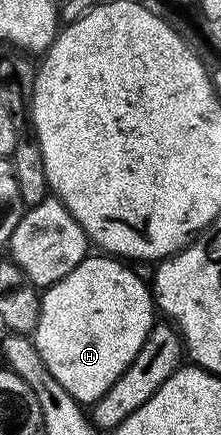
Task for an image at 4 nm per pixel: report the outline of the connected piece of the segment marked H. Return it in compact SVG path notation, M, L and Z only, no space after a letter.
M109 255L93 256L86 256L62 281L48 286L41 293L41 310L35 334L35 344L43 363L47 363L47 371L51 371L66 391L82 403L94 403L124 375L155 322L155 302L150 286L140 281L124 260Z

